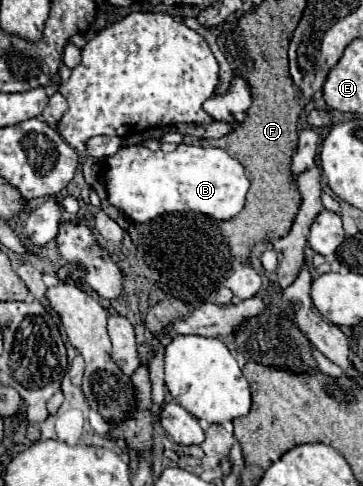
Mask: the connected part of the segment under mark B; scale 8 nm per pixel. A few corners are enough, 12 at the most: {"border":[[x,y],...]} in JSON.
{"border":[[121,147],[109,203],[133,223],[239,215],[249,179],[223,149]]}

